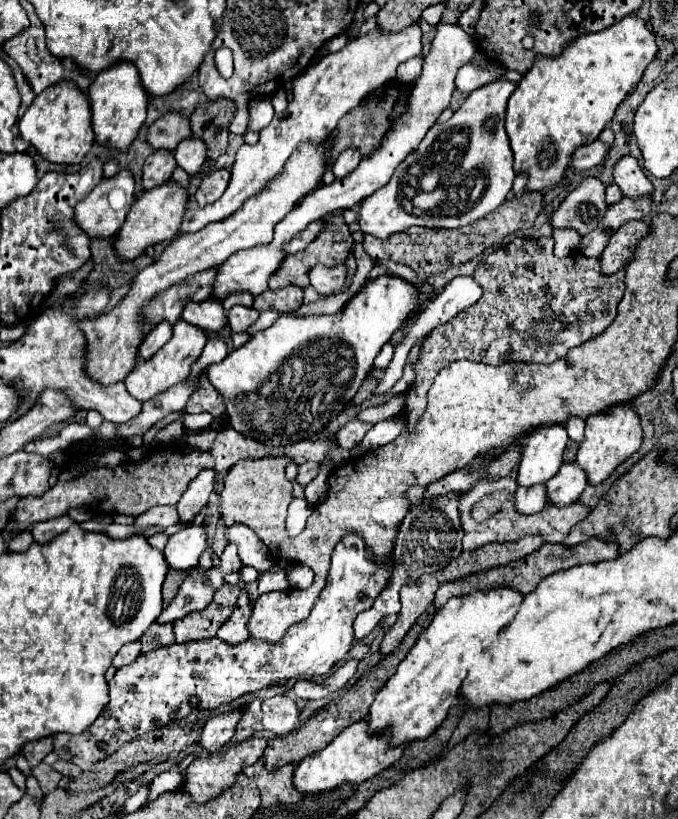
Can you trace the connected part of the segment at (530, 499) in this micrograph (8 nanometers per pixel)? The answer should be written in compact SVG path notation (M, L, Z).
M544 485L540 487L518 487L514 493L514 507L522 515L538 513L546 507L544 503Z

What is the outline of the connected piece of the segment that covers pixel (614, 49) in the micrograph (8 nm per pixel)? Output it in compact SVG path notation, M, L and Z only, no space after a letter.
M630 15L596 35L576 39L556 59L536 59L510 95L506 109L506 133L514 153L514 171L528 175L526 191L558 185L574 151L598 139L614 117L616 107L638 85L656 53L658 47L652 31L648 31L642 19Z

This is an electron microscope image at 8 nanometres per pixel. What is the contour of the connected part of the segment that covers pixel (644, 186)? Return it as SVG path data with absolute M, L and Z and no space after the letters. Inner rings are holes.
M630 155L622 157L614 167L614 183L620 187L624 197L636 199L652 193L652 183L644 175L638 161Z

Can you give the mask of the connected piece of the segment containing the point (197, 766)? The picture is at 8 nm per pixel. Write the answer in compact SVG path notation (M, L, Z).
M252 737L236 747L228 747L224 751L224 755L208 755L208 757L198 757L196 761L190 763L190 767L186 769L186 783L184 783L184 793L190 795L192 803L208 803L212 799L216 799L222 791L226 791L228 787L234 785L236 775L246 767L256 763L266 747L266 739L258 739Z

